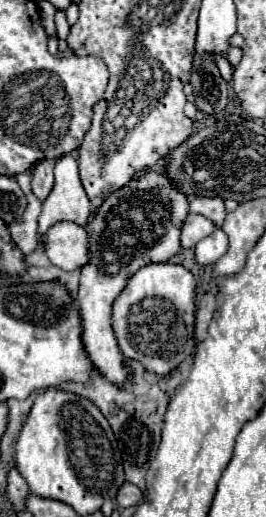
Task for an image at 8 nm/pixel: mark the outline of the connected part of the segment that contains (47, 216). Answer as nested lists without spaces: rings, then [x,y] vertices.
[[[65,154],[55,164],[55,186],[43,202],[39,216],[39,236],[53,224],[71,220],[75,224],[87,224],[91,216],[91,200],[79,180],[79,162],[75,154]]]

